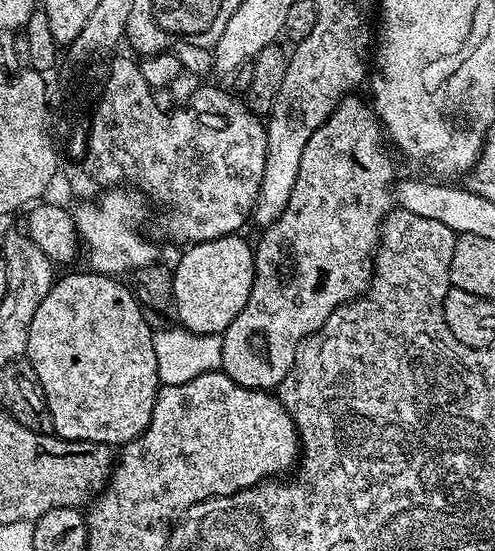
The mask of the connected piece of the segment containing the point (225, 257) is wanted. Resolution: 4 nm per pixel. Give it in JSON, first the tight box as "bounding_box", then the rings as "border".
{"bounding_box":[172,233,256,335],"border":[[[239,233],[228,234],[209,242],[187,247],[180,263],[172,270],[174,304],[179,325],[195,334],[223,335],[224,329],[246,308],[250,288],[256,275],[256,256],[253,247]]]}

